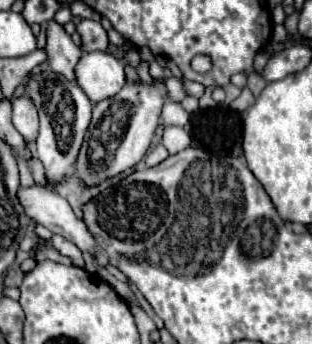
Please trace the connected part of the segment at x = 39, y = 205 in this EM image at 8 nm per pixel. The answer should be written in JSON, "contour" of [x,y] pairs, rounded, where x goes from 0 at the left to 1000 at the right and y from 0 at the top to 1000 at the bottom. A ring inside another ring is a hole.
{"contour":[[[128,535],[64,541],[58,581],[77,605],[77,622],[115,651],[135,651],[160,674],[231,698],[263,733],[301,738],[314,727],[314,709],[288,698],[288,674],[276,674],[276,651],[263,651],[263,640],[231,616],[224,593],[173,552],[154,552]]]}

